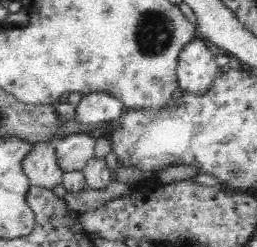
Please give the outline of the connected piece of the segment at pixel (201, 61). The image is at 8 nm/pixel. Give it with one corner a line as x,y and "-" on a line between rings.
196,38
186,45
176,68
178,88
196,96
206,94
220,68
215,58
202,39

